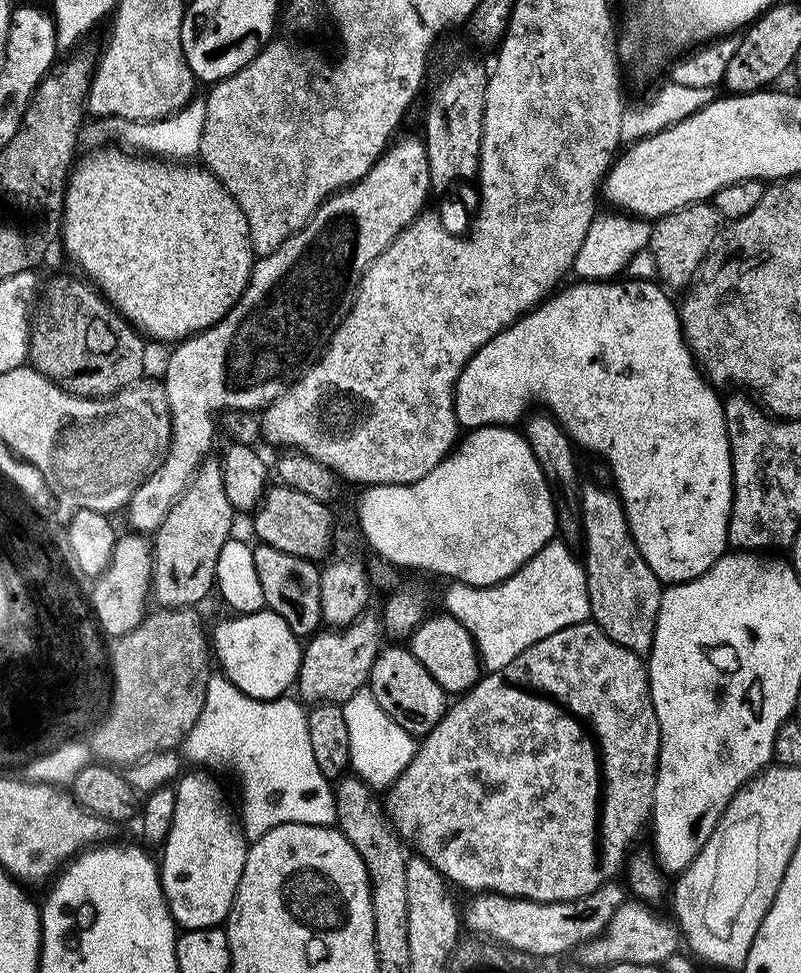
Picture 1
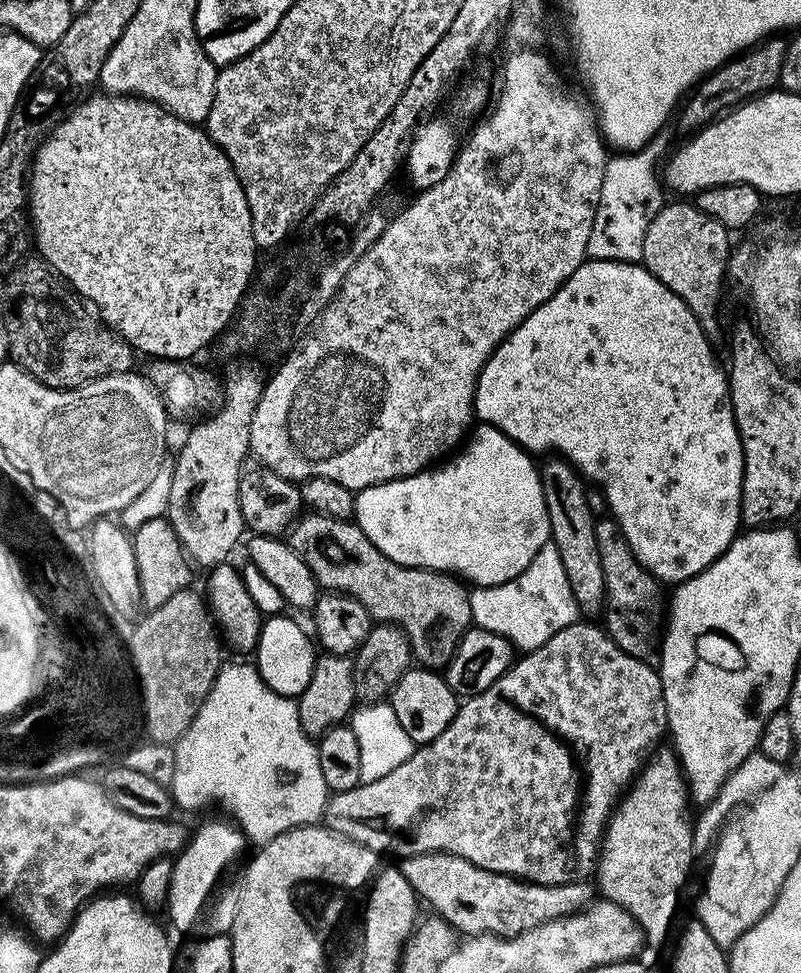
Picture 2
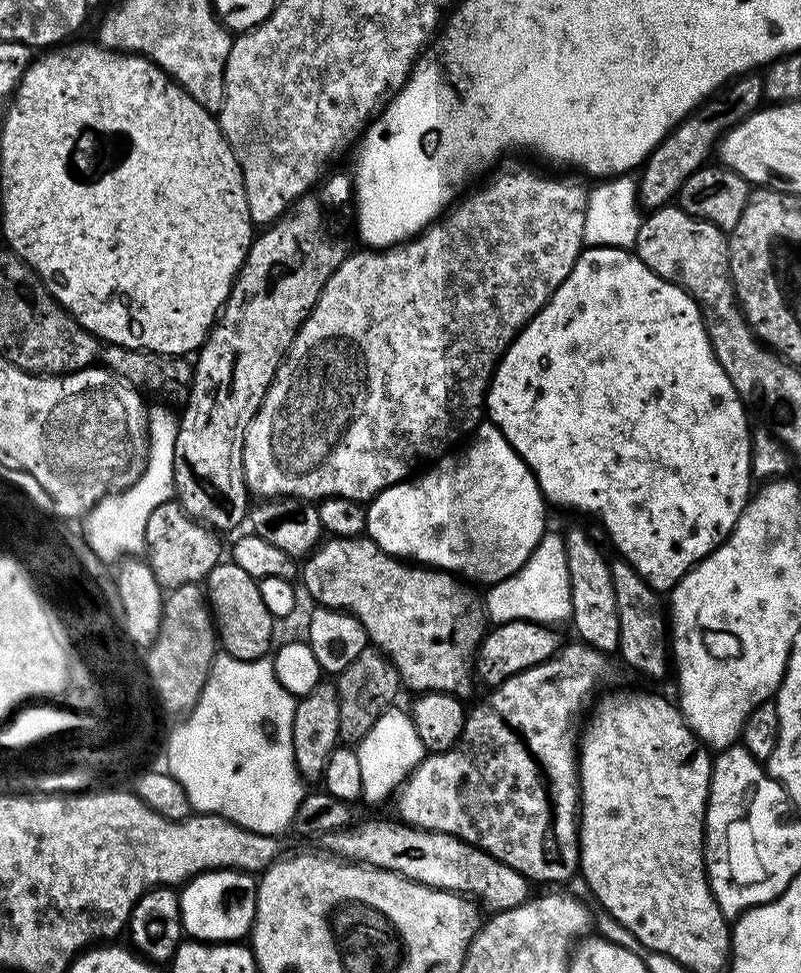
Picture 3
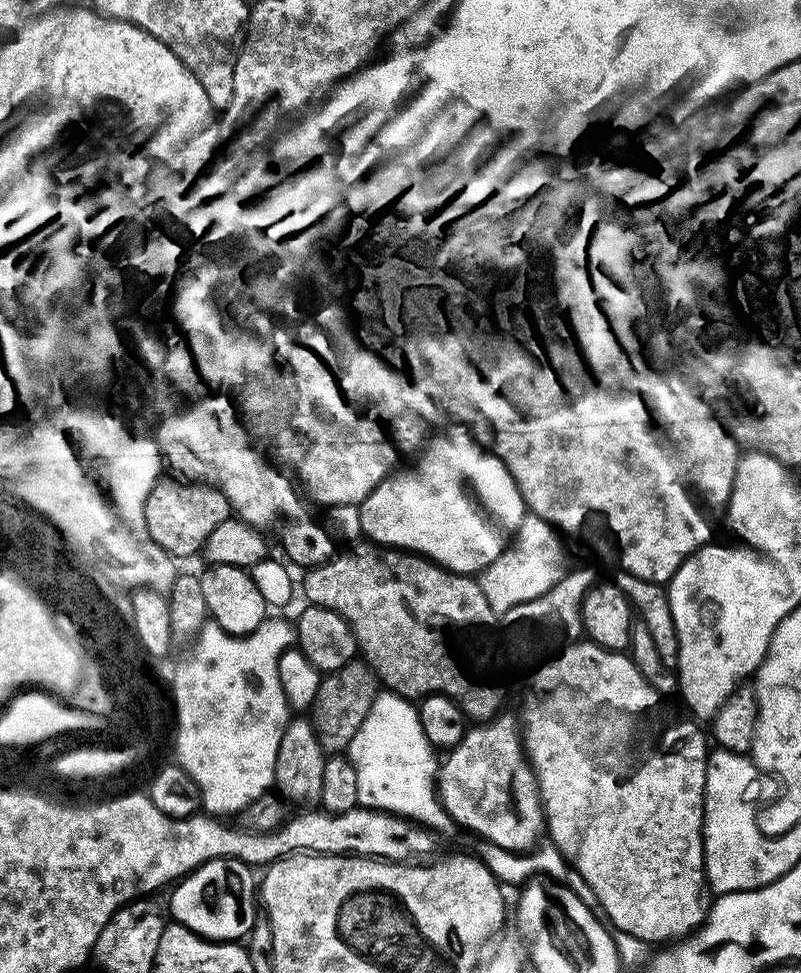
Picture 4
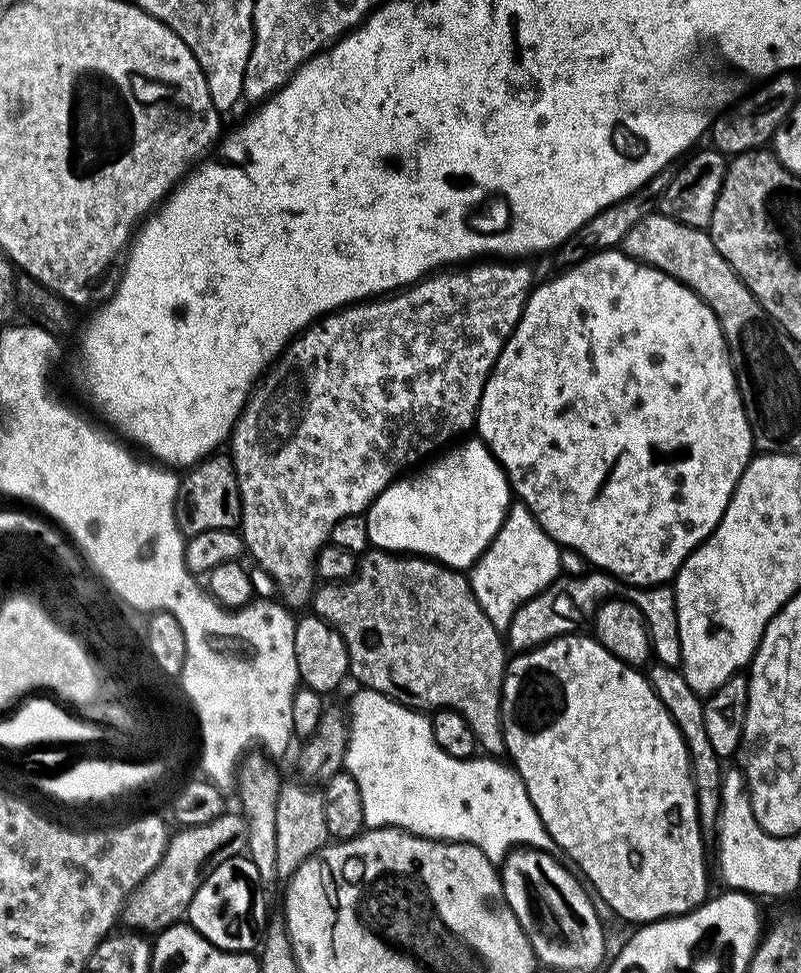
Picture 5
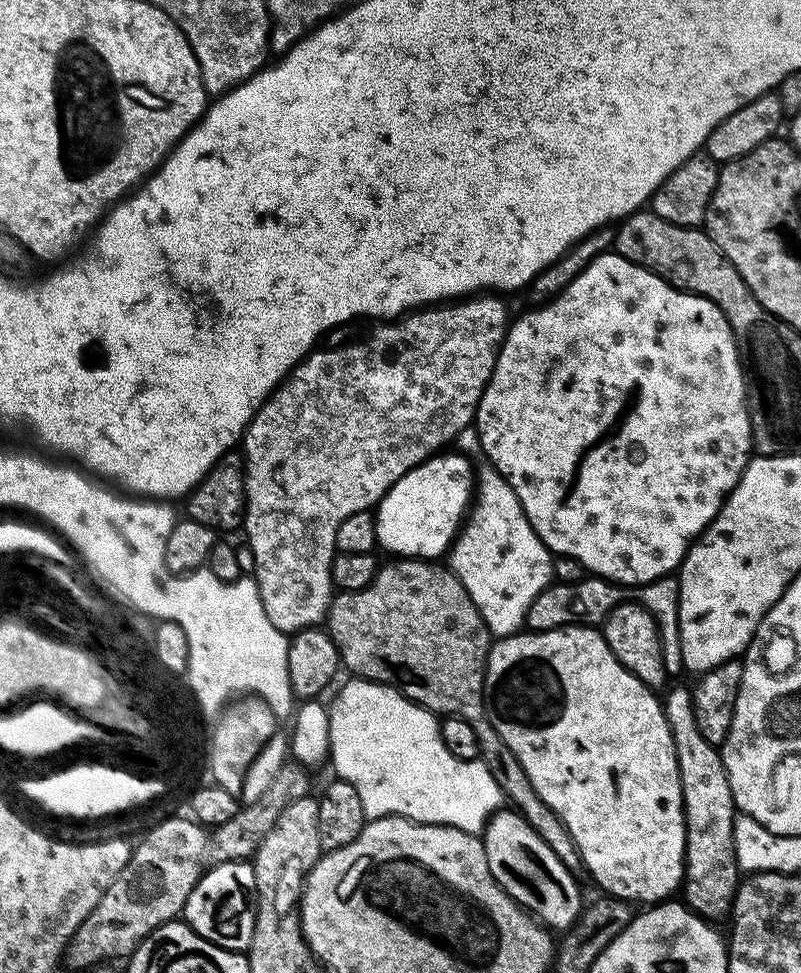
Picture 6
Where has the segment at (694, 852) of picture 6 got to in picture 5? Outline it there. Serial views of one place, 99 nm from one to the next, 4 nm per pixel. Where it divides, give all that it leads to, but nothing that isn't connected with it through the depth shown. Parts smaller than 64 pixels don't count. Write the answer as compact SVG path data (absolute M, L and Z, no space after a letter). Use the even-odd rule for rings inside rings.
M656 662L647 669L646 675L654 694L658 694L658 698L662 702L662 706L666 706L670 718L674 718L674 726L678 726L684 739L684 745L688 748L692 781L696 787L696 810L700 814L701 829L715 829L716 818L720 815L720 785L723 783L720 764L722 764L722 760L717 756L714 746L710 746L710 738L706 735L704 700L694 690L690 690L690 682L686 682L680 668L671 668Z

